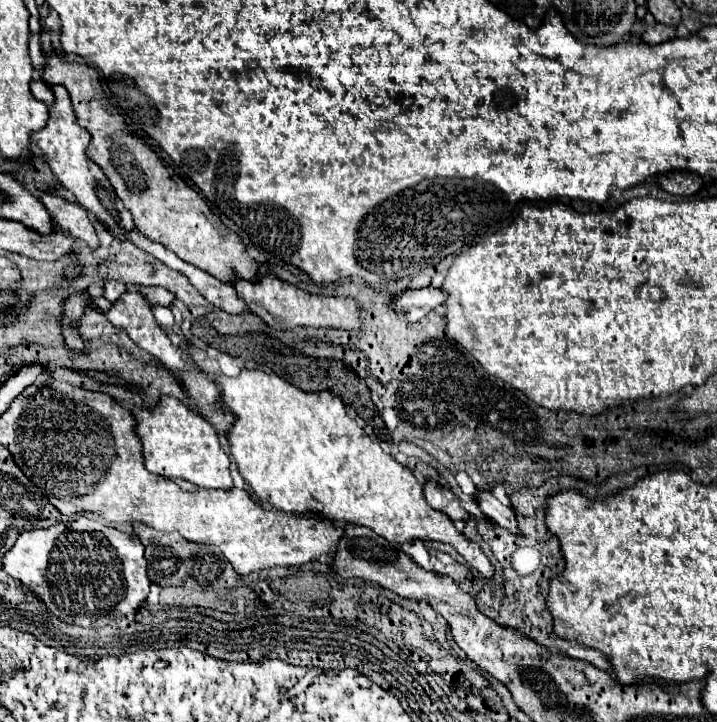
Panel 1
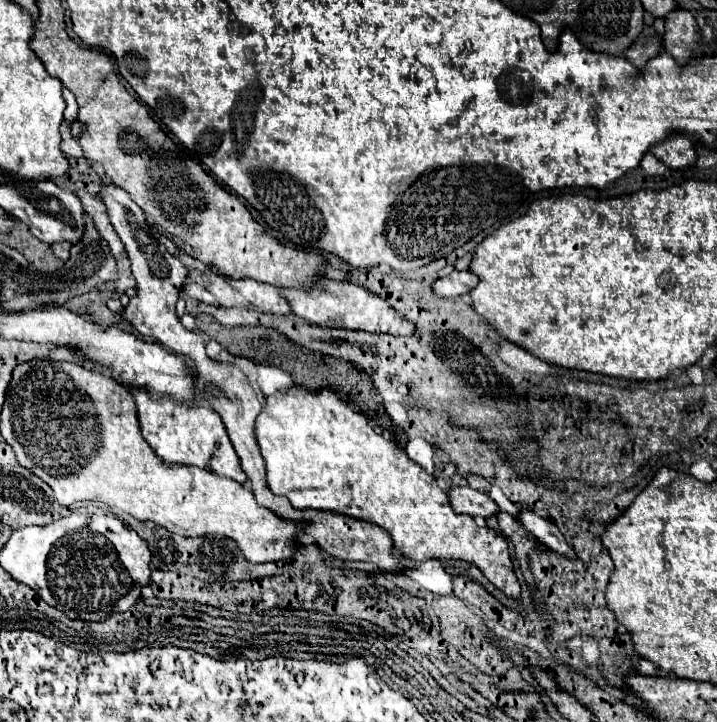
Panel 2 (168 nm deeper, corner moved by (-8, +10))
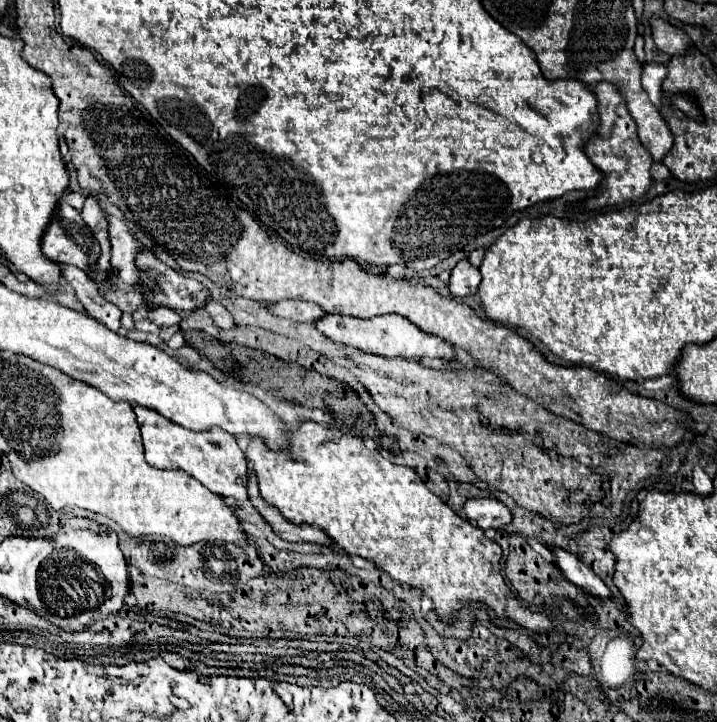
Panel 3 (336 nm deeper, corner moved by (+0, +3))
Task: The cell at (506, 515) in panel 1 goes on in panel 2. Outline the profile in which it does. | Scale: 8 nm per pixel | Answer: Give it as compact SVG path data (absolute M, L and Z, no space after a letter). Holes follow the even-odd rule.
M520 508L520 522L522 522L524 530L528 530L532 534L532 538L536 538L546 548L550 548L550 550L554 550L566 558L576 558L574 548L566 544L562 532L556 528L554 522L548 522L526 508Z

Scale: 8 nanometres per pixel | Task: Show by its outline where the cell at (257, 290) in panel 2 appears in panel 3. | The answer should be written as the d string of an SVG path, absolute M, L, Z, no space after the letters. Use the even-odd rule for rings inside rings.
M298 299L266 303L266 309L270 309L278 317L286 317L292 321L304 321L304 323L312 323L324 315L324 311L318 305L312 305L308 301L298 301Z

